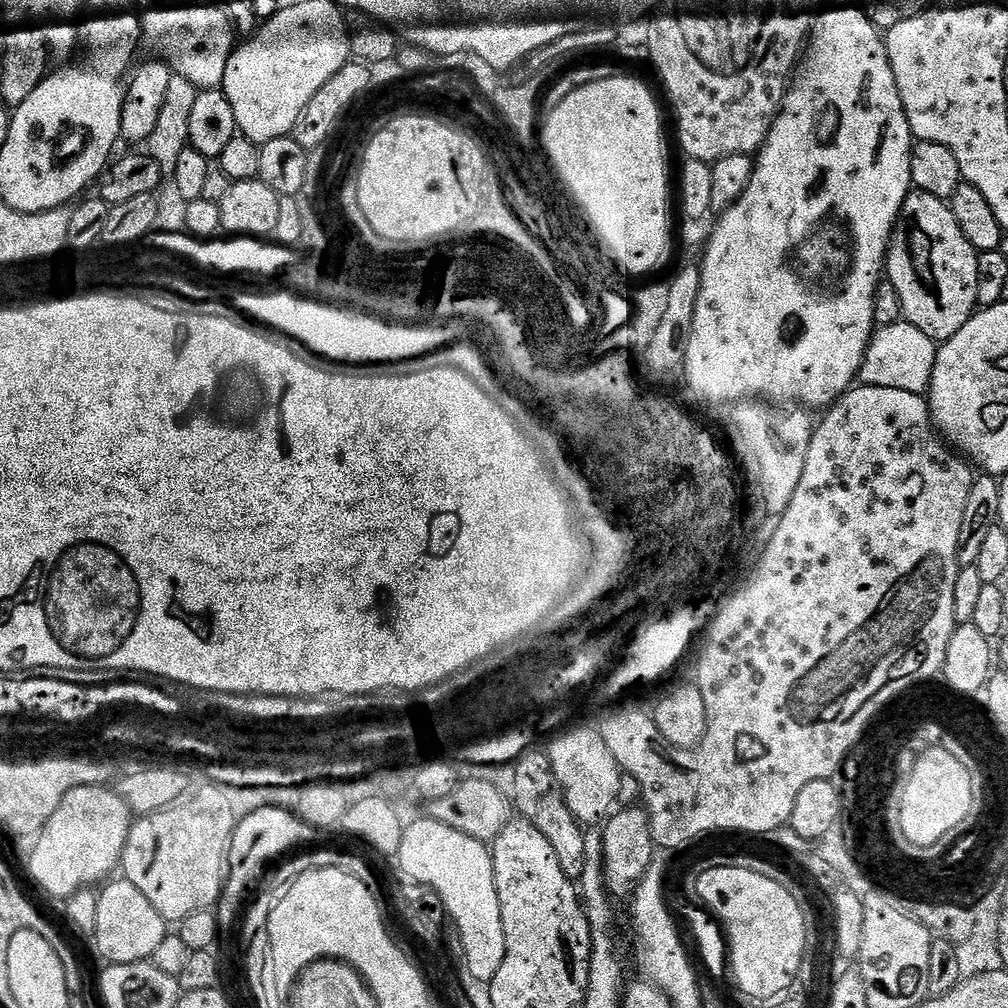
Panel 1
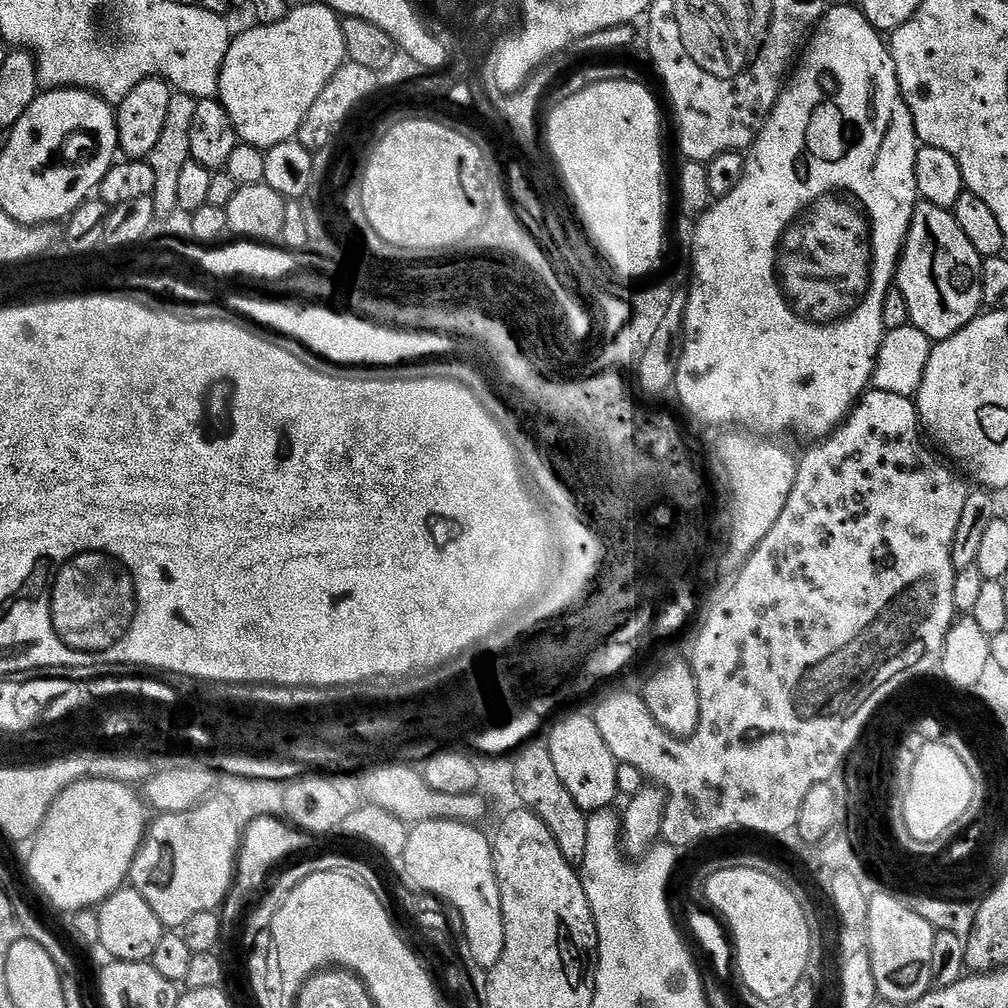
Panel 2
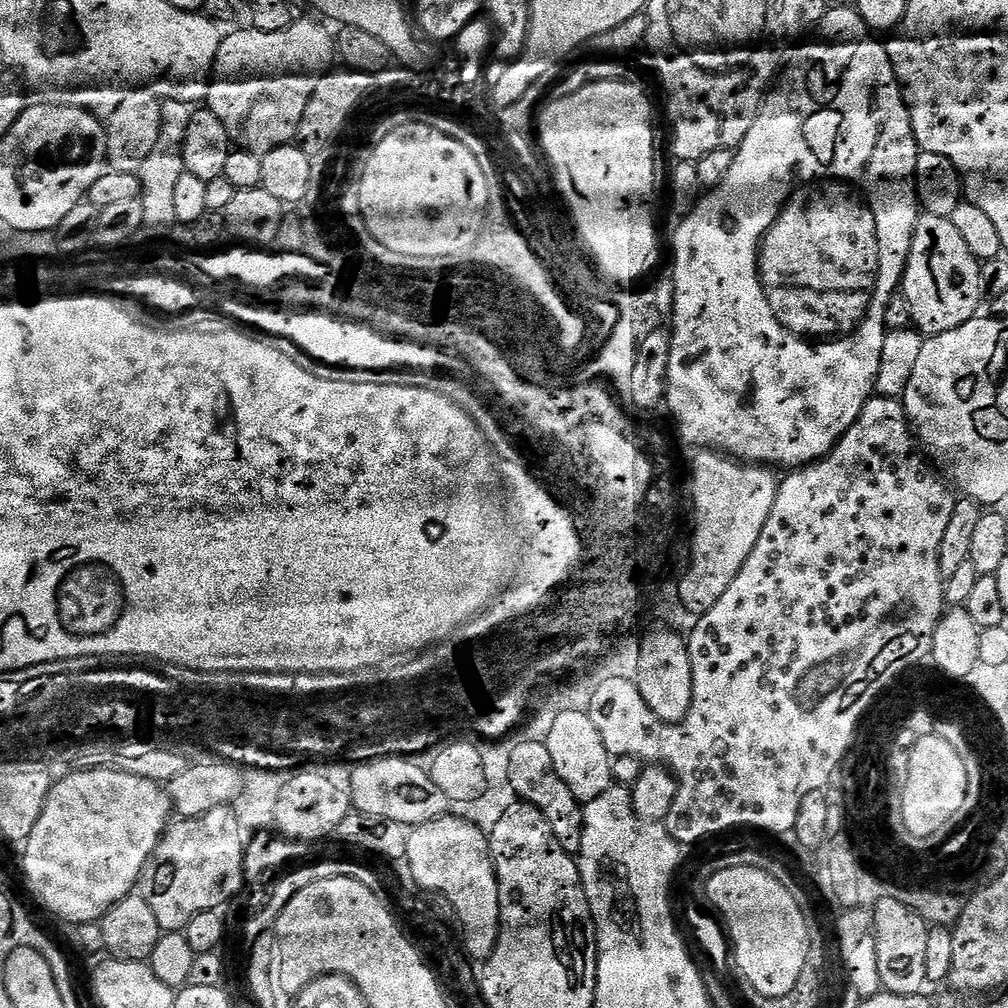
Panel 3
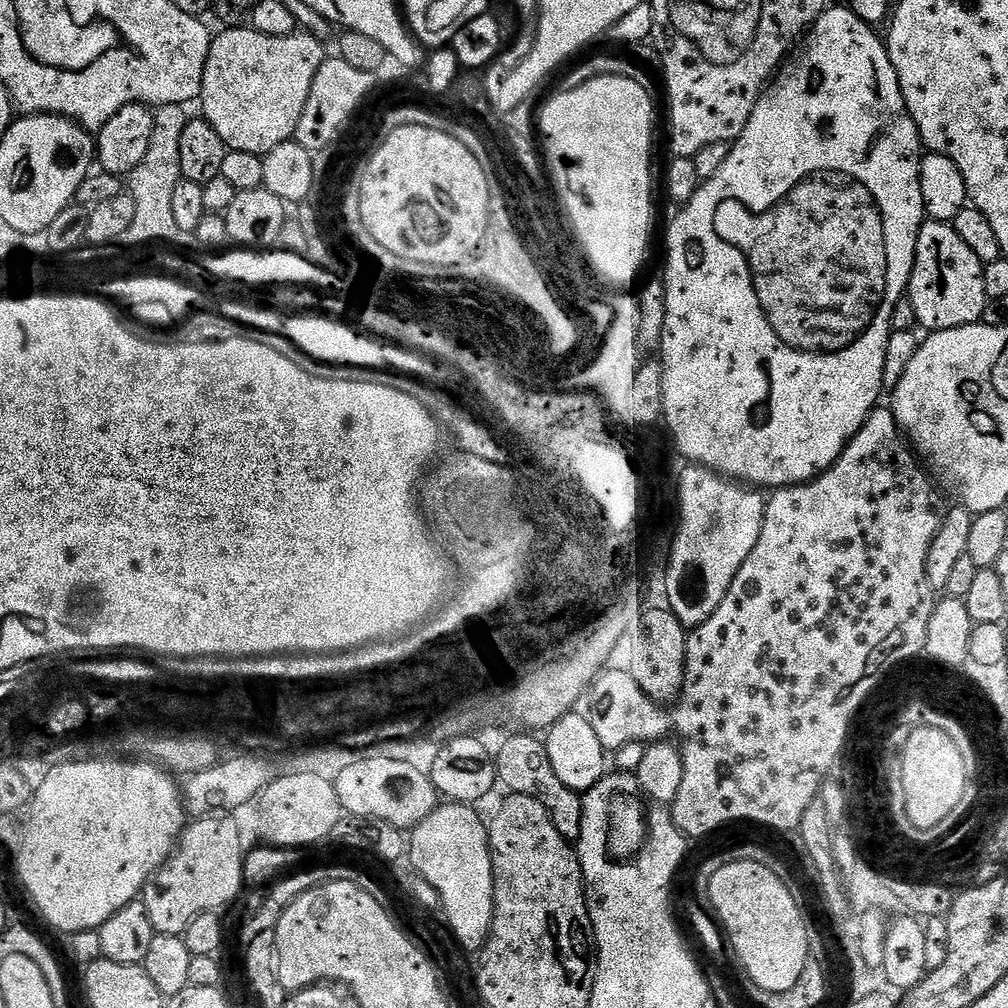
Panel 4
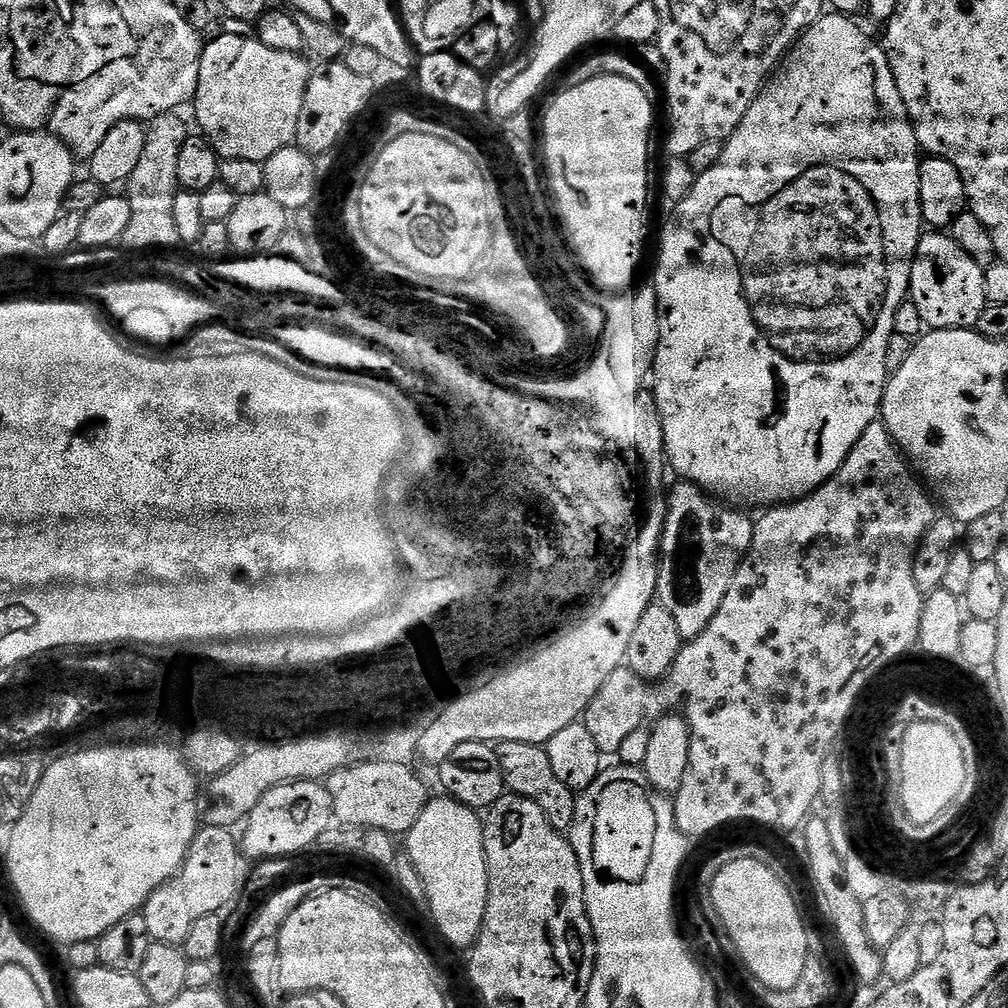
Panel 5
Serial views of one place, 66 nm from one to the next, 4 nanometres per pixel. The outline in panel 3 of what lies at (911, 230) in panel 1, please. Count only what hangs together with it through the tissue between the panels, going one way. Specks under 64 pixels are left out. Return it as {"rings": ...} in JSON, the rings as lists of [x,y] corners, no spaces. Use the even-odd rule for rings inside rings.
{"rings":[[[924,212],[918,218],[902,281],[915,331],[927,338],[958,330],[958,326],[977,319],[980,300],[985,299],[981,263],[979,258],[970,254],[970,246],[966,246],[966,241],[958,235],[949,217]]]}

